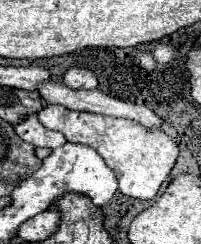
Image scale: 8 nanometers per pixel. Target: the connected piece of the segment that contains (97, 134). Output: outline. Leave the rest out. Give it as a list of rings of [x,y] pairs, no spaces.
[[[46,106],[38,112],[38,120],[48,130],[58,130],[66,136],[68,142],[86,144],[94,148],[114,170],[118,178],[118,190],[124,196],[138,198],[138,200],[152,200],[162,182],[168,178],[168,174],[174,168],[174,162],[178,158],[178,142],[168,136],[162,128],[150,130],[142,126],[140,122],[128,120],[128,118],[112,118],[104,114],[92,114],[92,112],[76,112],[68,110],[64,106]]]

